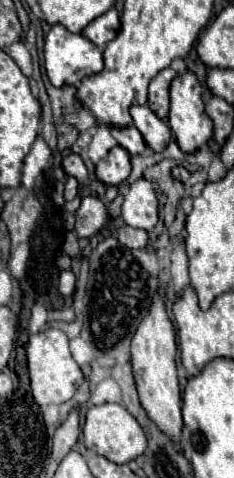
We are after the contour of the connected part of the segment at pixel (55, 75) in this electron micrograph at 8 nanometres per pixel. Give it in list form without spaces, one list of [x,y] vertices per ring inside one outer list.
[[[53,25],[45,37],[45,71],[55,87],[79,85],[83,77],[103,69],[101,51],[81,33]]]

